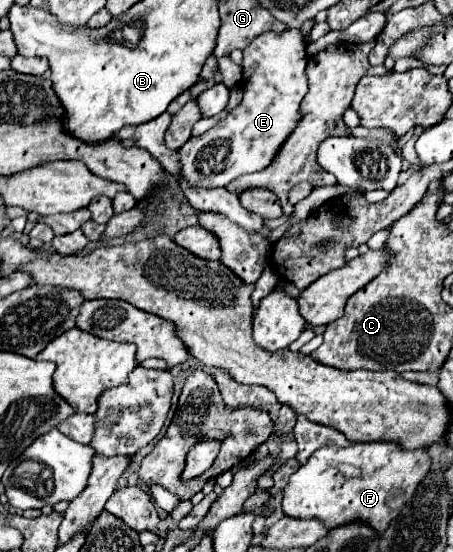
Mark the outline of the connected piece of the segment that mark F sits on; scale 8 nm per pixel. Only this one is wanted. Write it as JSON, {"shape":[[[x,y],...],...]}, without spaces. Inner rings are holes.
{"shape":[[[362,442],[362,444],[350,444],[346,448],[338,448],[334,444],[318,448],[314,456],[302,464],[288,480],[288,486],[284,490],[282,500],[282,512],[292,518],[320,518],[328,528],[362,520],[370,524],[376,532],[384,532],[388,524],[400,514],[404,504],[416,494],[418,486],[426,478],[426,472],[432,468],[432,458],[428,454],[428,448],[416,448],[416,450],[404,450],[400,444],[394,442]],[[342,466],[352,466],[358,470],[358,476],[348,476],[342,472]]]}

